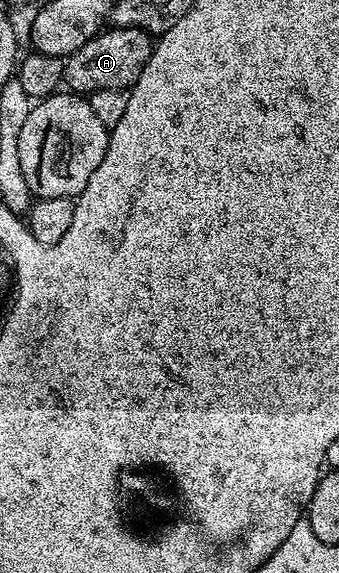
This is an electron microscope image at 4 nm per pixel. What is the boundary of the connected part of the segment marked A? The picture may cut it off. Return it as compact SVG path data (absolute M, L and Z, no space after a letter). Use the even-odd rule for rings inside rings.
M112 26L107 30L101 30L96 33L95 38L90 42L86 42L77 52L67 57L64 65L64 84L76 94L91 94L98 90L118 90L119 88L131 89L136 79L142 74L146 62L152 57L153 47L153 37L149 33L143 32L140 28L118 28Z

